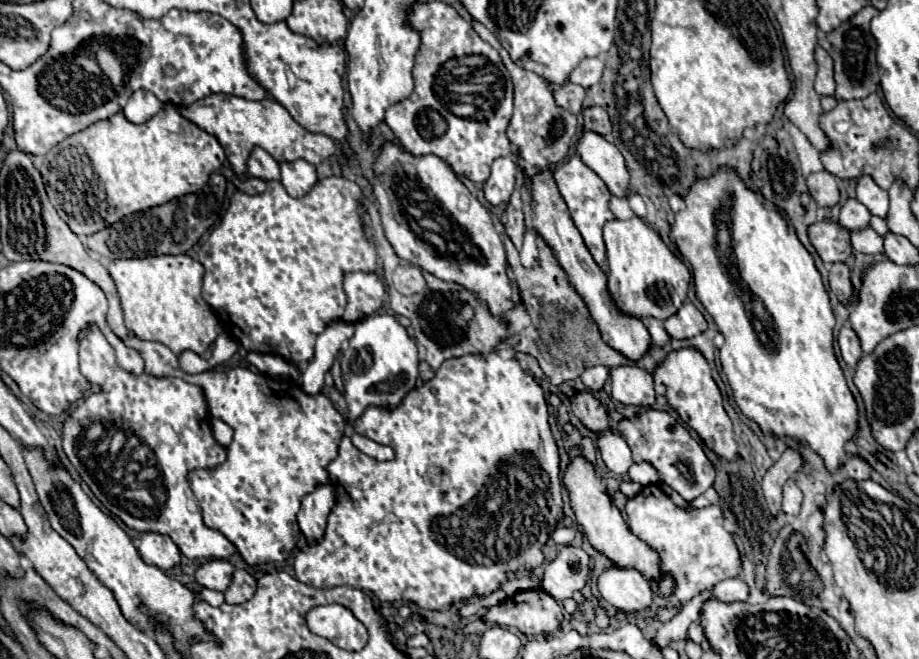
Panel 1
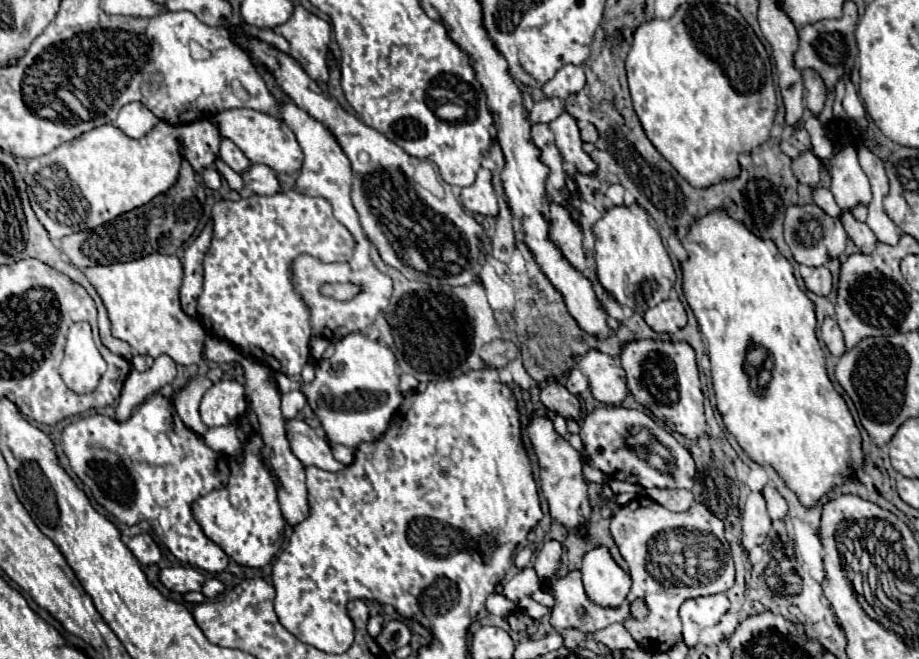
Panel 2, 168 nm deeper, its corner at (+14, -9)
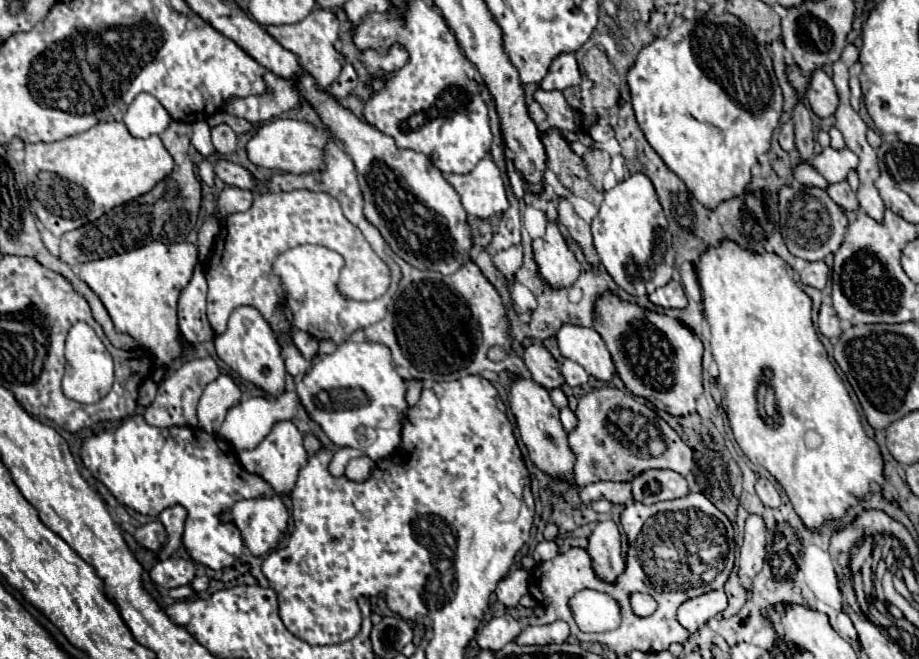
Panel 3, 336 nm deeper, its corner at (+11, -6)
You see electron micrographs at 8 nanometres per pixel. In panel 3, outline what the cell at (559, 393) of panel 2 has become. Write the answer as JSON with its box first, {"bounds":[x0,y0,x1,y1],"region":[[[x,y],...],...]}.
{"bounds":[523,338,565,388],"region":[[[525,338],[523,340],[523,362],[527,366],[527,370],[531,372],[531,378],[541,384],[543,388],[557,388],[561,386],[565,380],[561,378],[559,372],[559,364],[555,362],[555,358],[551,356],[551,352],[537,340],[533,338]]]}

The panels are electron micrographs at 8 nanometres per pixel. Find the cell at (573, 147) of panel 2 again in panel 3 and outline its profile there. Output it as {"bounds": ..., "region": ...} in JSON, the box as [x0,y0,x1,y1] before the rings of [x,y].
{"bounds":[533,88,579,132],"region":[[[537,88],[533,92],[533,98],[545,110],[549,126],[553,126],[557,130],[573,130],[573,132],[579,130],[577,124],[575,124],[575,114],[573,114],[573,110],[569,108],[569,104],[565,102],[565,98],[559,90],[547,92],[547,90]]]}

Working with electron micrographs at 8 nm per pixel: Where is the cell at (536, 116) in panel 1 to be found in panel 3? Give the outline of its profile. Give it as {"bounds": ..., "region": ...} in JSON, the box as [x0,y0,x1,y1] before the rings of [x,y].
{"bounds":[559,198,599,266],"region":[[[561,198],[561,202],[559,202],[559,220],[561,220],[561,224],[569,230],[569,234],[581,244],[587,260],[589,260],[593,266],[597,266],[599,260],[597,260],[597,252],[595,252],[595,248],[593,248],[589,224],[585,224],[585,220],[581,220],[581,218],[575,214],[575,210],[573,210],[573,206],[571,206],[571,202],[569,202],[567,198]]]}

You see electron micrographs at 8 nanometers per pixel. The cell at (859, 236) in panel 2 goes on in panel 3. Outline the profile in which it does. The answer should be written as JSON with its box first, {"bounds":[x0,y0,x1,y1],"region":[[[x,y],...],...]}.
{"bounds":[827,180,859,212],"region":[[[847,180],[843,182],[835,182],[835,184],[827,184],[827,194],[833,198],[833,202],[837,202],[841,208],[845,208],[847,212],[857,210],[859,202],[855,192],[851,190],[851,186],[847,184]]]}

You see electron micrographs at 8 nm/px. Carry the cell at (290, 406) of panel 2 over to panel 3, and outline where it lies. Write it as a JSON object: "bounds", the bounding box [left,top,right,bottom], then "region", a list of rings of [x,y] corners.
{"bounds":[219,392,297,450],"region":[[[285,392],[275,400],[267,400],[263,396],[253,396],[253,398],[241,400],[237,406],[233,406],[227,412],[225,422],[223,422],[221,430],[219,430],[219,436],[225,438],[235,450],[253,450],[271,432],[271,428],[277,422],[293,418],[295,406],[297,406],[297,394],[295,392]]]}

